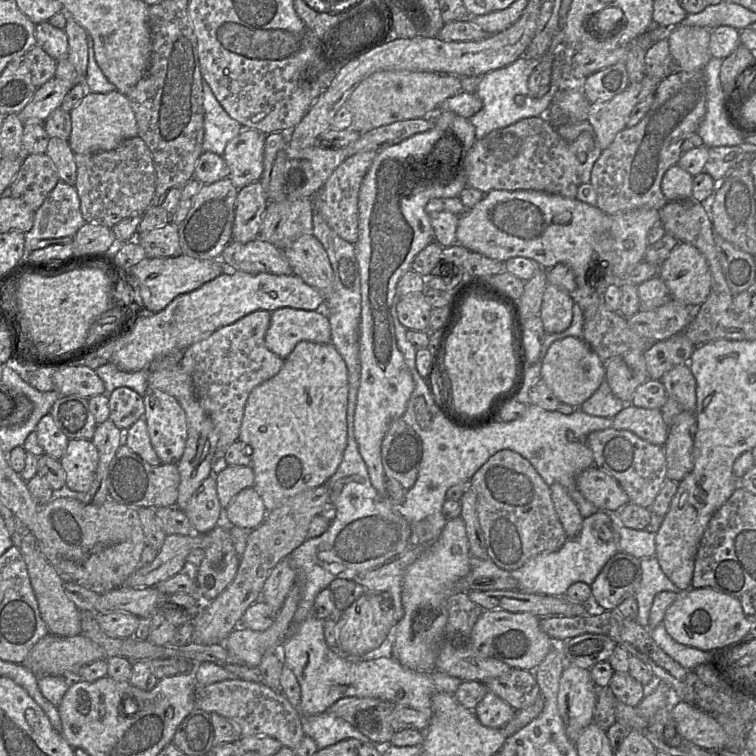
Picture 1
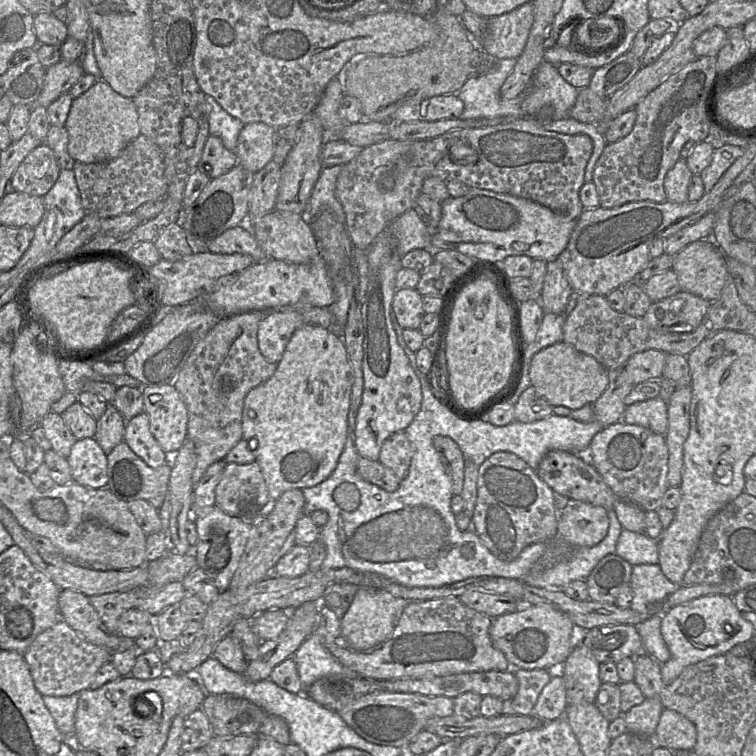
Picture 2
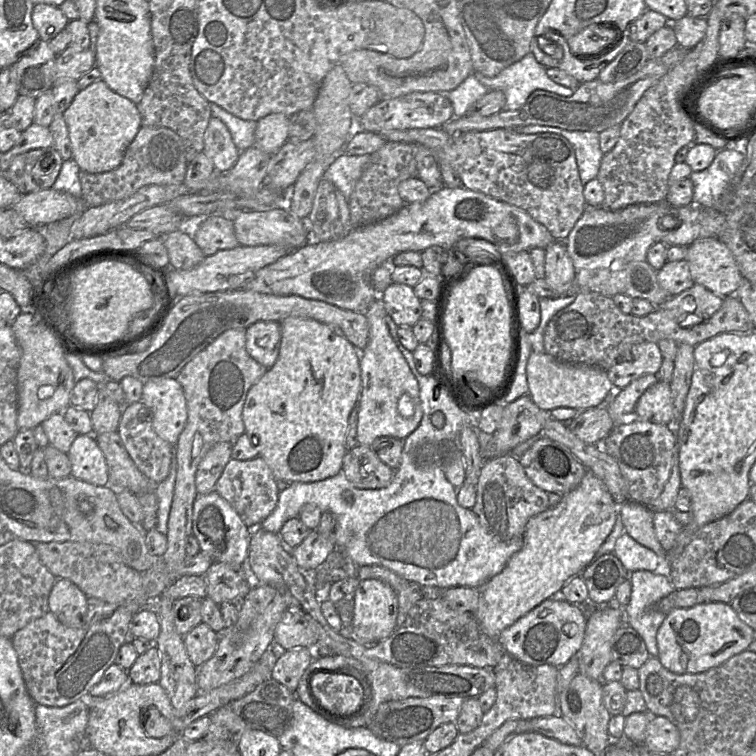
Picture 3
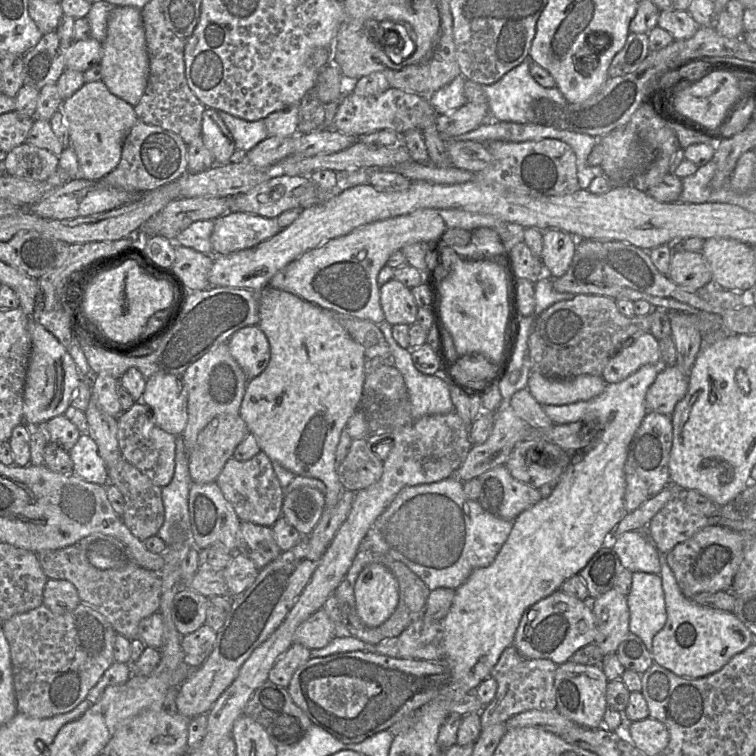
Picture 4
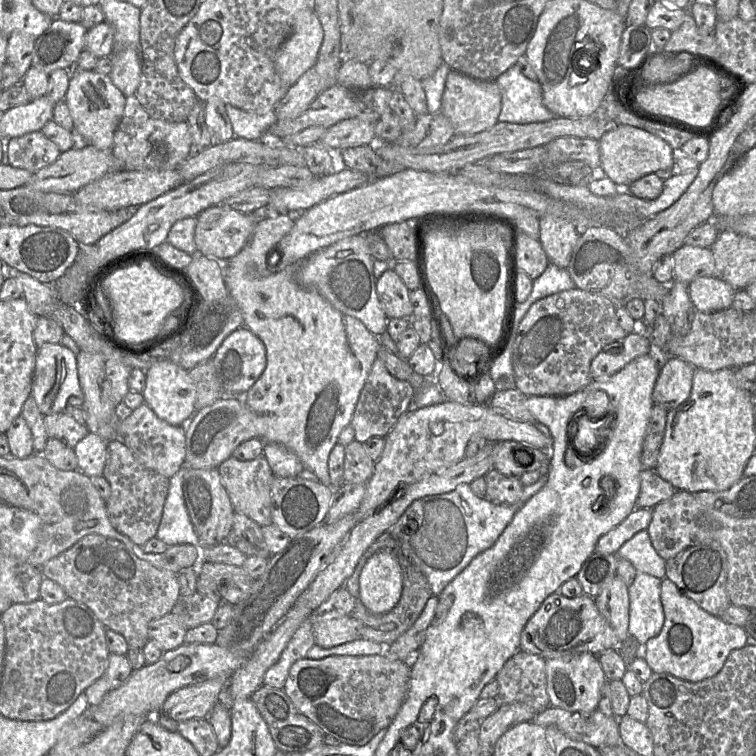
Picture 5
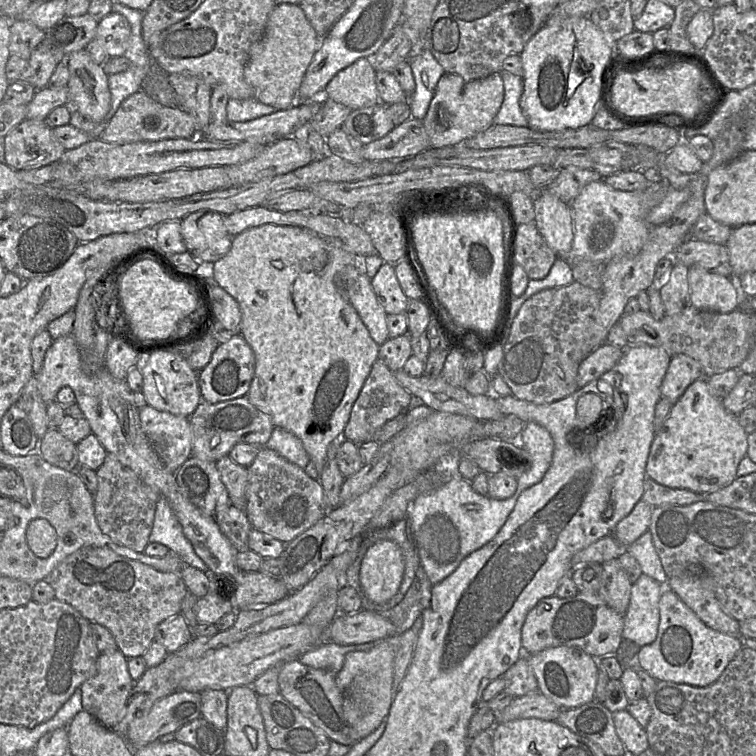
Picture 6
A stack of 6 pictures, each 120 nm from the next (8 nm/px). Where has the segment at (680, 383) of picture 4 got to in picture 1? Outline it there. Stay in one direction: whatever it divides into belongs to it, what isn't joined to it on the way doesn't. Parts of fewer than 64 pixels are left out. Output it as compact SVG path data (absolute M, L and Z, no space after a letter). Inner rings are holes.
M629 405L612 420L612 428L631 431L651 444L663 447L667 441L669 427L663 420L661 409Z

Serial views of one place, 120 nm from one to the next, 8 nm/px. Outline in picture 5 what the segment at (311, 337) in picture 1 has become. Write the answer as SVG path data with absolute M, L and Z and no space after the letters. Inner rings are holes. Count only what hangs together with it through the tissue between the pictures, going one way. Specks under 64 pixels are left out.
M245 326L228 335L211 359L224 395L241 398L261 376L267 361L265 345Z

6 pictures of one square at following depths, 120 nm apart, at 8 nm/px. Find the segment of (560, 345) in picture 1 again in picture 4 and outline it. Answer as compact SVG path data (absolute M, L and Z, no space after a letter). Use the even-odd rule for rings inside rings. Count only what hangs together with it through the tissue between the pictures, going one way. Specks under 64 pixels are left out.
M531 372L527 389L541 405L567 405L599 396L608 384L602 376L583 374L571 378L548 378Z

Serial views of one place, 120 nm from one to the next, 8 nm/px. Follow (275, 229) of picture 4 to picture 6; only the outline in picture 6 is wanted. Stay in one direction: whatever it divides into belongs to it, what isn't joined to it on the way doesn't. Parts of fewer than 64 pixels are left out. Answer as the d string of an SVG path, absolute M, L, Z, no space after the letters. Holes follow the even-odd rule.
M201 210L187 215L180 222L187 251L207 267L229 252L234 236L224 226L224 215Z

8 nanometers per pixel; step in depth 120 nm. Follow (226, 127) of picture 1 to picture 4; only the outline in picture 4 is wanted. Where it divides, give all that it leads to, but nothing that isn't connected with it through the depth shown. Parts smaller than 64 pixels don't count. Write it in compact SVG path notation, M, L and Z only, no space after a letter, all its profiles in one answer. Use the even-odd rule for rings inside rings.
M225 111L218 114L231 132L238 152L248 152L269 137L264 119L248 121Z

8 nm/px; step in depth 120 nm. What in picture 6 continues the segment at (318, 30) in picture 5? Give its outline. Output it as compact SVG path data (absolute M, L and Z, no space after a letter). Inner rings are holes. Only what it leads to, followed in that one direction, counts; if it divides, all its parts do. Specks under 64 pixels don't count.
M277 4L268 17L263 36L251 46L244 70L246 81L255 90L255 99L276 110L288 109L297 102L298 90L319 42L299 5Z

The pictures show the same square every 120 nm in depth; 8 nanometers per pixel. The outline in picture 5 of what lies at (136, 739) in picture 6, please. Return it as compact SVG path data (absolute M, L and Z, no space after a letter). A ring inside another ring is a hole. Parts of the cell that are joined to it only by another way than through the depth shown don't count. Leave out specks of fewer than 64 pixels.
M215 678L180 688L167 697L159 713L178 723L207 718L221 701L228 682L224 678Z

